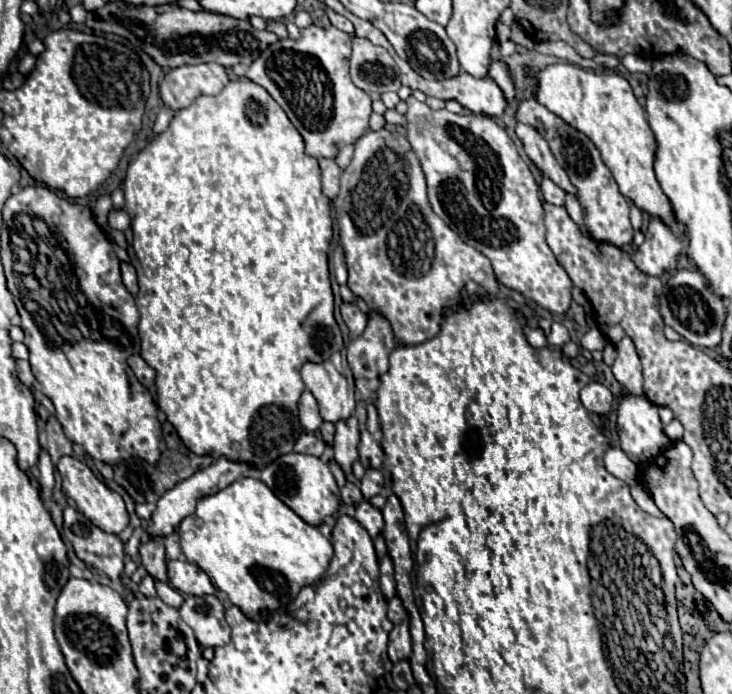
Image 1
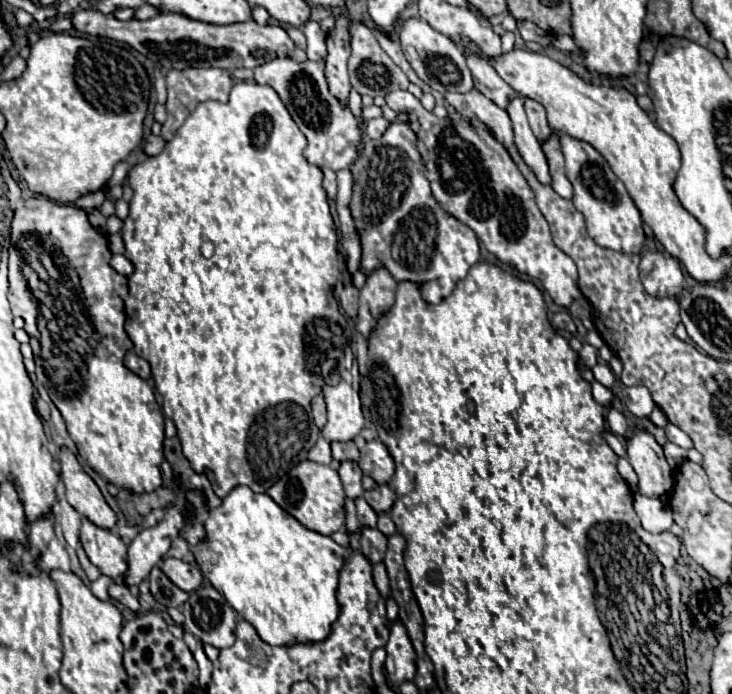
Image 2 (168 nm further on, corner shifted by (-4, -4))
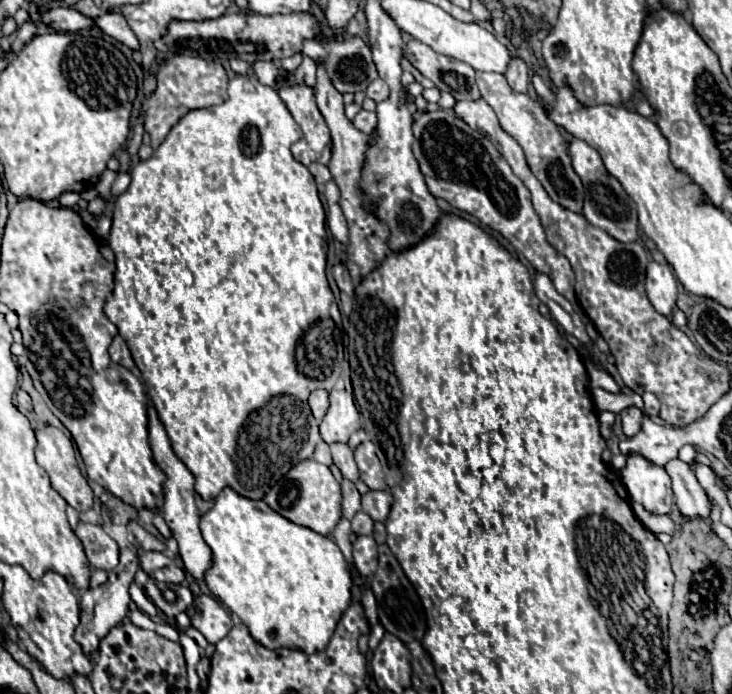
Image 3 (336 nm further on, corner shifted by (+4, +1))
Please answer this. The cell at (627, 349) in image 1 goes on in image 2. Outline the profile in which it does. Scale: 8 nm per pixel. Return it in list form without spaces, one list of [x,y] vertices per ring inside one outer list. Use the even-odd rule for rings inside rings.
[[[644,385],[624,387],[622,397],[624,397],[624,403],[630,409],[630,413],[634,413],[636,417],[648,417],[652,413],[652,409],[654,409],[652,395]]]

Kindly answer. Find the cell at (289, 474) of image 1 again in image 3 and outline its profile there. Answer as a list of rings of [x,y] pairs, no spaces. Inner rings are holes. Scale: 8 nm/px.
[[[312,458],[296,464],[276,486],[272,486],[270,492],[264,496],[264,502],[274,512],[288,518],[290,522],[306,526],[306,528],[310,528],[322,536],[332,536],[336,524],[342,518],[340,482],[332,476],[328,466],[324,466]]]

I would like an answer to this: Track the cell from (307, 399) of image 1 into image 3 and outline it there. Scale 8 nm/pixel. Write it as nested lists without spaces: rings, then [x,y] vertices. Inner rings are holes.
[[[314,390],[314,392],[310,394],[310,400],[308,400],[308,404],[310,404],[310,408],[312,408],[312,414],[314,414],[314,418],[320,422],[320,420],[324,418],[324,414],[326,414],[328,406],[330,406],[328,392],[326,392],[326,390]]]

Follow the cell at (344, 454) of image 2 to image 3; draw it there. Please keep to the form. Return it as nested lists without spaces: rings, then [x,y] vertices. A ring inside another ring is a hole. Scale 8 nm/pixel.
[[[332,444],[330,446],[332,450],[332,458],[334,458],[334,464],[340,468],[342,476],[350,482],[358,482],[358,466],[354,462],[354,454],[352,450],[346,446],[346,444]]]

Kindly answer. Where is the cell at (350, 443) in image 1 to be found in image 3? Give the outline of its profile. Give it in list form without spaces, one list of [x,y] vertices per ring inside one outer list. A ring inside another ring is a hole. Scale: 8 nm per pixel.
[[[342,480],[342,512],[344,512],[344,518],[352,520],[356,512],[360,512],[362,506],[360,506],[360,494],[354,486],[354,482],[350,480]]]

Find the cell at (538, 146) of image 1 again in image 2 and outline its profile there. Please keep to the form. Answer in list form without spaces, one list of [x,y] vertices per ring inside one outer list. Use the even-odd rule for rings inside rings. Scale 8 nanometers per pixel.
[[[526,99],[526,115],[528,115],[528,123],[530,123],[530,129],[534,131],[534,135],[538,137],[538,141],[542,143],[542,137],[550,137],[552,129],[546,121],[546,111],[540,103],[532,101],[532,99]]]

